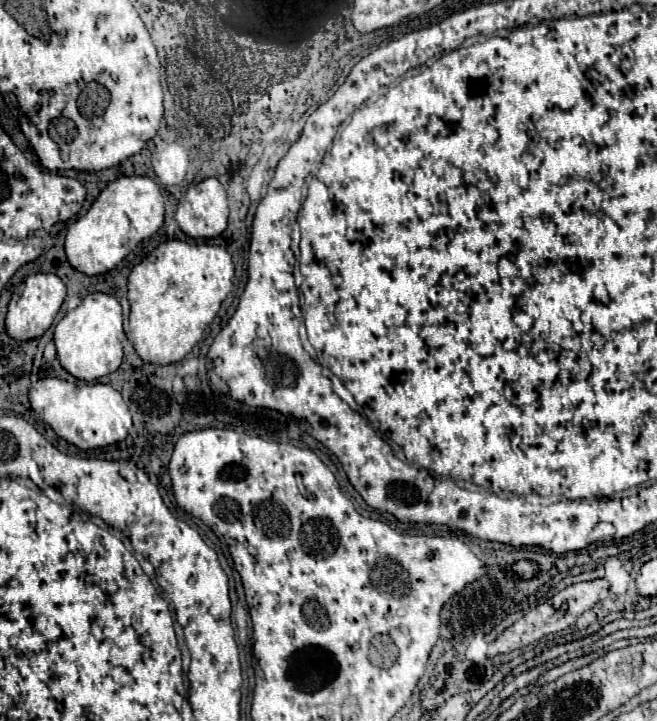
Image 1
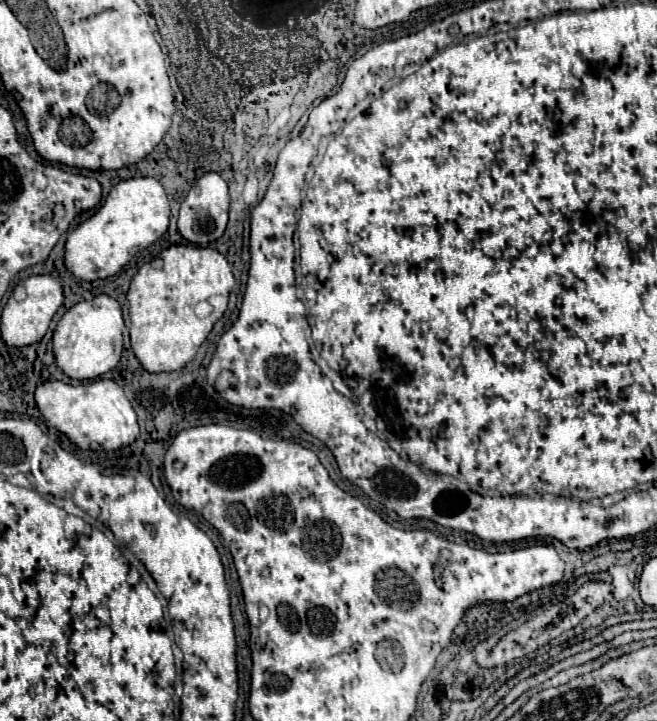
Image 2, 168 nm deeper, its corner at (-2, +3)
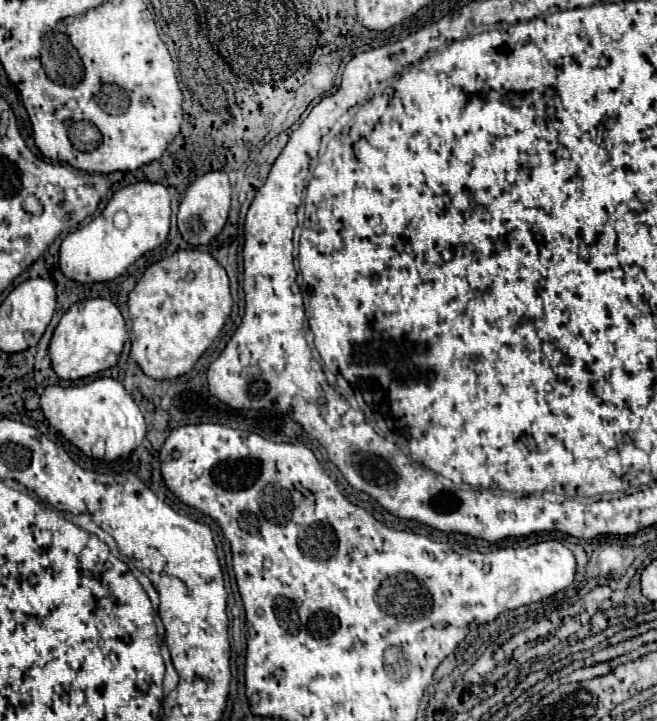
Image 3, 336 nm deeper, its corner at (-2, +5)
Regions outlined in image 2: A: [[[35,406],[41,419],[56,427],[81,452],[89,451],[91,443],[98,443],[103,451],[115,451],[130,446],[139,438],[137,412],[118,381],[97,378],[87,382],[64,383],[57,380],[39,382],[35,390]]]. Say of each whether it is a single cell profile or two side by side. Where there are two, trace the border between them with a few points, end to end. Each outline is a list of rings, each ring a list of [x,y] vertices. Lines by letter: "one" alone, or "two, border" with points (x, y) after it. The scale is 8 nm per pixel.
A: one

